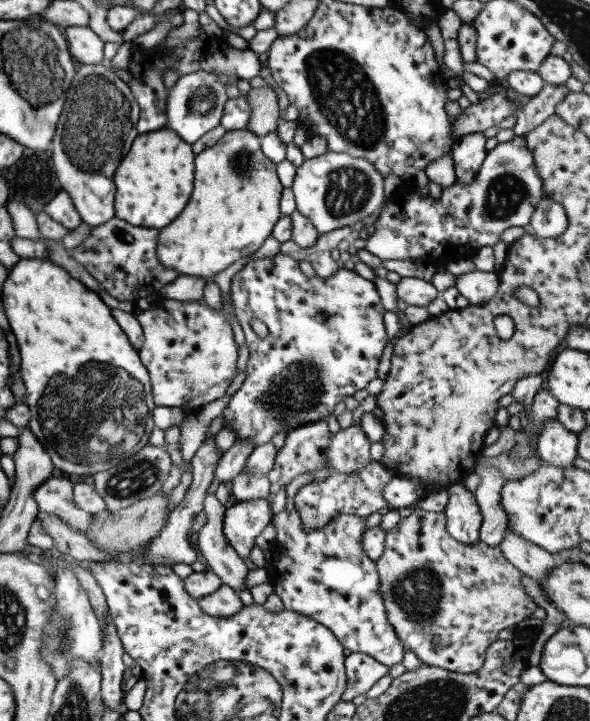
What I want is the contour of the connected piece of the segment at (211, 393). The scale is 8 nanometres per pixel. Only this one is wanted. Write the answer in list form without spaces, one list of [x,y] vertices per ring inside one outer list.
[[[204,296],[198,302],[167,299],[164,308],[138,311],[137,318],[145,339],[138,354],[141,363],[149,372],[155,406],[198,408],[224,396],[233,378],[238,374],[236,362],[239,346],[236,345],[232,326],[222,309],[210,308]]]

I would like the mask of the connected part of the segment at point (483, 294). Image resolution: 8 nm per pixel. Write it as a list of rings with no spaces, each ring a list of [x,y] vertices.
[[[475,270],[456,277],[455,285],[460,294],[467,298],[473,308],[482,306],[492,300],[498,292],[499,275],[497,272]]]

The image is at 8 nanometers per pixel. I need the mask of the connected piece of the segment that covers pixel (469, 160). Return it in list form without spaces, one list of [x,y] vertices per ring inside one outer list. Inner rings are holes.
[[[471,133],[457,139],[452,146],[452,157],[457,176],[457,182],[470,184],[476,178],[483,160],[486,158],[486,138],[482,133]]]

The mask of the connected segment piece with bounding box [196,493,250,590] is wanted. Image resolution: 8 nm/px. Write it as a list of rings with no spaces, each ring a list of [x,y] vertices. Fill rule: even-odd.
[[[207,493],[204,500],[206,522],[197,533],[196,548],[222,584],[234,590],[250,590],[247,586],[249,569],[240,556],[228,545],[223,534],[225,505],[214,494]]]

